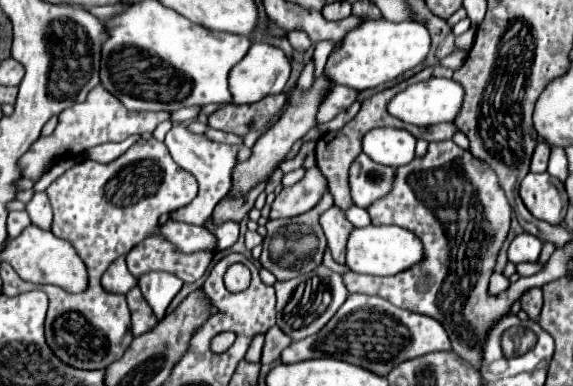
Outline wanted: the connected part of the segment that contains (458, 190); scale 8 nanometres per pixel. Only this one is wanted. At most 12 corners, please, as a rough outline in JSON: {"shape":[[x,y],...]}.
{"shape":[[452,140],[396,168],[366,208],[424,246],[396,276],[346,272],[436,318],[482,366],[488,296],[512,208],[486,162]]}

